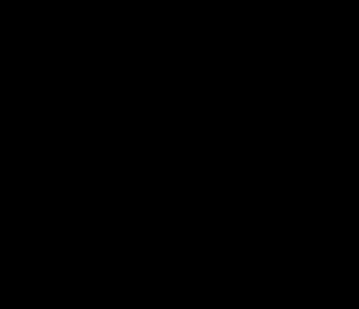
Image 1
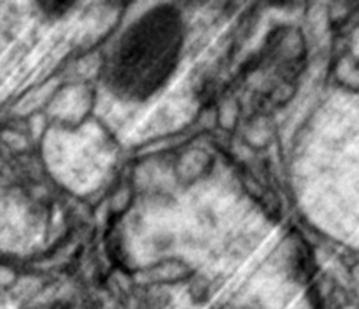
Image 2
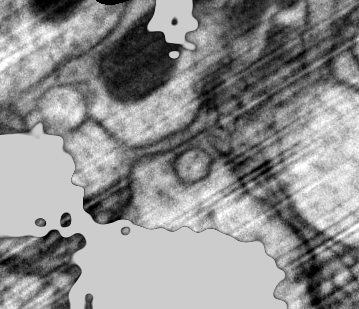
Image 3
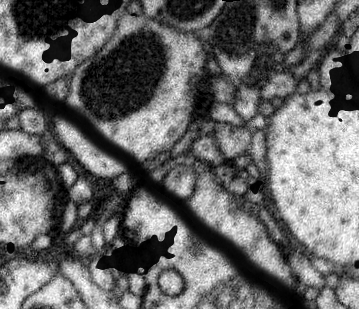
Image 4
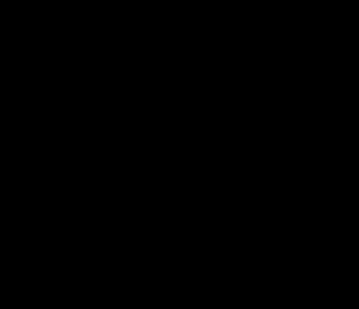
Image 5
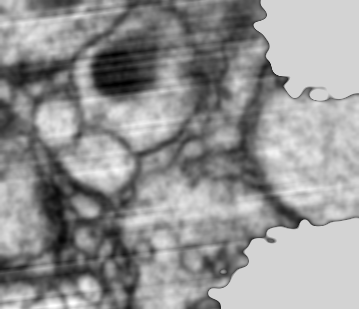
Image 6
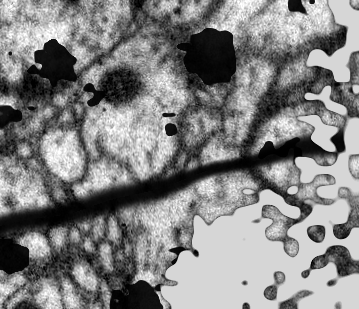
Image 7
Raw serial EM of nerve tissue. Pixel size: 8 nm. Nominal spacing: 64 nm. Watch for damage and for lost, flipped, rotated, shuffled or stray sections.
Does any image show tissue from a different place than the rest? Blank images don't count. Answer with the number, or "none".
none

